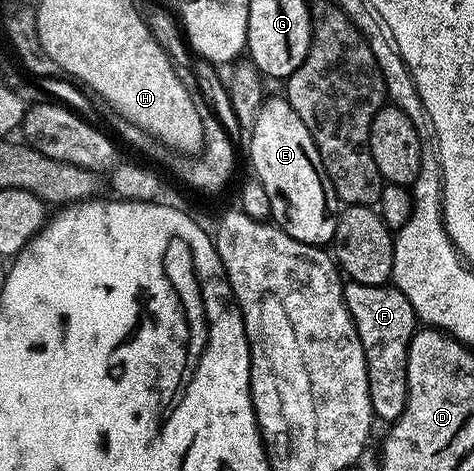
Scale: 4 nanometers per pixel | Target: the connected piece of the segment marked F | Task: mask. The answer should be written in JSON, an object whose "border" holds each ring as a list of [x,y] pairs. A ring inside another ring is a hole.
{"border":[[[350,281],[343,286],[342,296],[348,313],[356,325],[360,345],[364,349],[366,368],[370,378],[370,400],[374,406],[375,416],[379,420],[399,419],[408,393],[406,366],[410,338],[414,336],[416,330],[416,316],[412,305],[408,297],[404,297],[404,293],[400,293],[400,289],[393,285],[377,287]]]}

